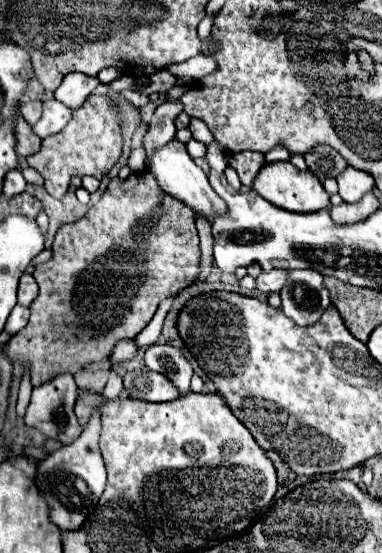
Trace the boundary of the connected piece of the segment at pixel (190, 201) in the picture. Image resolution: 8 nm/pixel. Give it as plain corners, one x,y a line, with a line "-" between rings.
170,140
166,146
156,148
154,156
152,156
152,164
150,164
150,172
156,176
160,188
178,198
180,202
188,204
188,208
192,208
196,214
204,216
206,220
214,220
216,216
228,214
228,208
224,204
224,200
220,200
220,196
216,196
216,192
212,190
208,176
194,164
194,160
190,158
190,154
186,152
186,146
178,140

